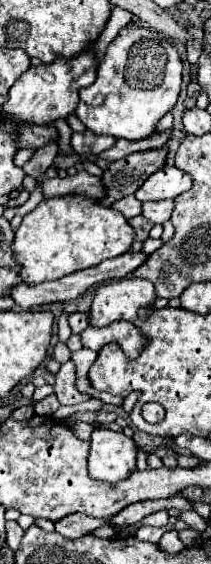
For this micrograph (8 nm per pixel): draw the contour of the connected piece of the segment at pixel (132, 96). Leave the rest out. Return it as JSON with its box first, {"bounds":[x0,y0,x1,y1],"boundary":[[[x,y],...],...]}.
{"bounds":[76,22,182,140],"boundary":[[[130,22],[106,48],[96,82],[80,90],[76,116],[94,134],[142,140],[150,136],[158,120],[172,110],[180,94],[180,84],[182,60],[174,42],[156,30]]]}

